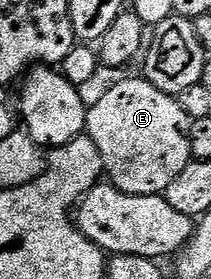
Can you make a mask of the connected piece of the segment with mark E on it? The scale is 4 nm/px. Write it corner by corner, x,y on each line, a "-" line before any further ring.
145,76
130,77
127,81
118,81
95,105
86,110
85,132
96,143
102,156
102,168
105,176
120,191
156,197
165,194
166,188
190,164
190,122
177,96
157,89

